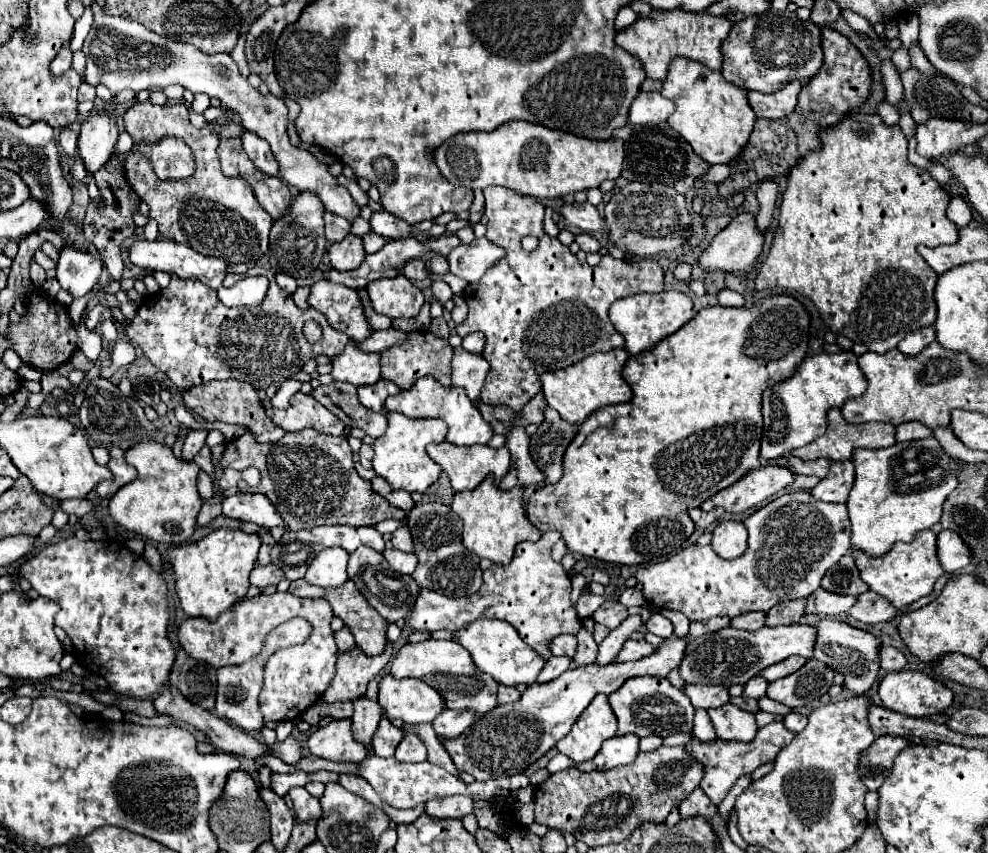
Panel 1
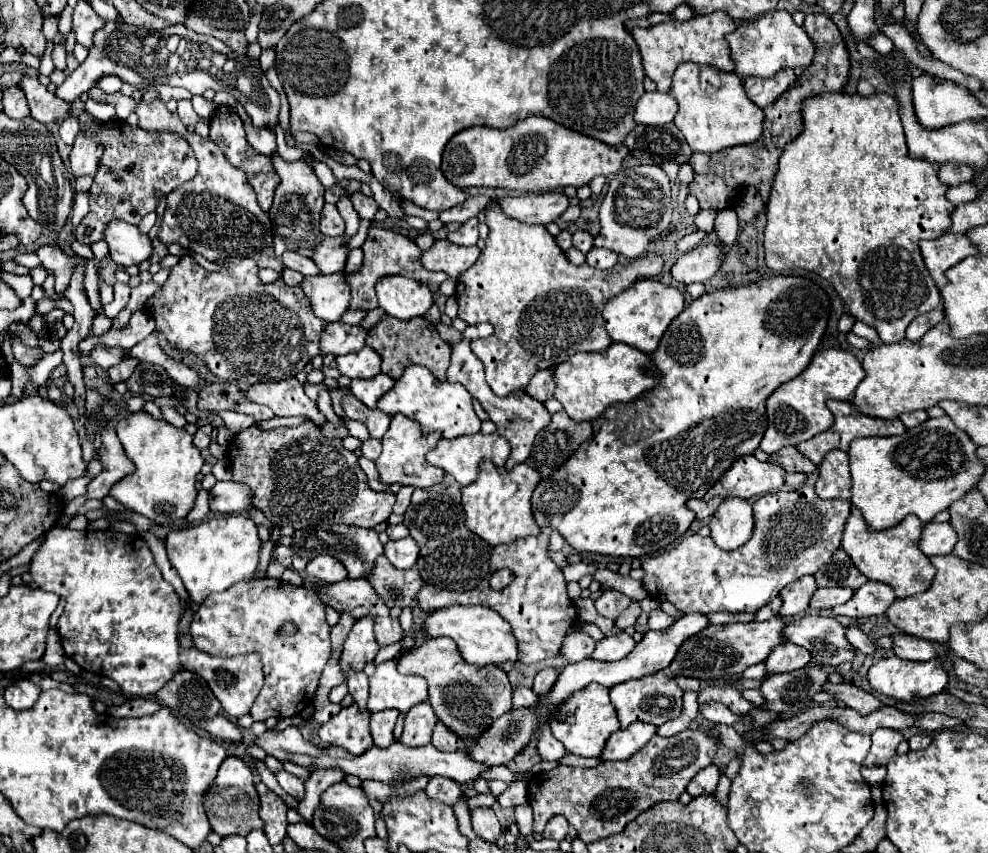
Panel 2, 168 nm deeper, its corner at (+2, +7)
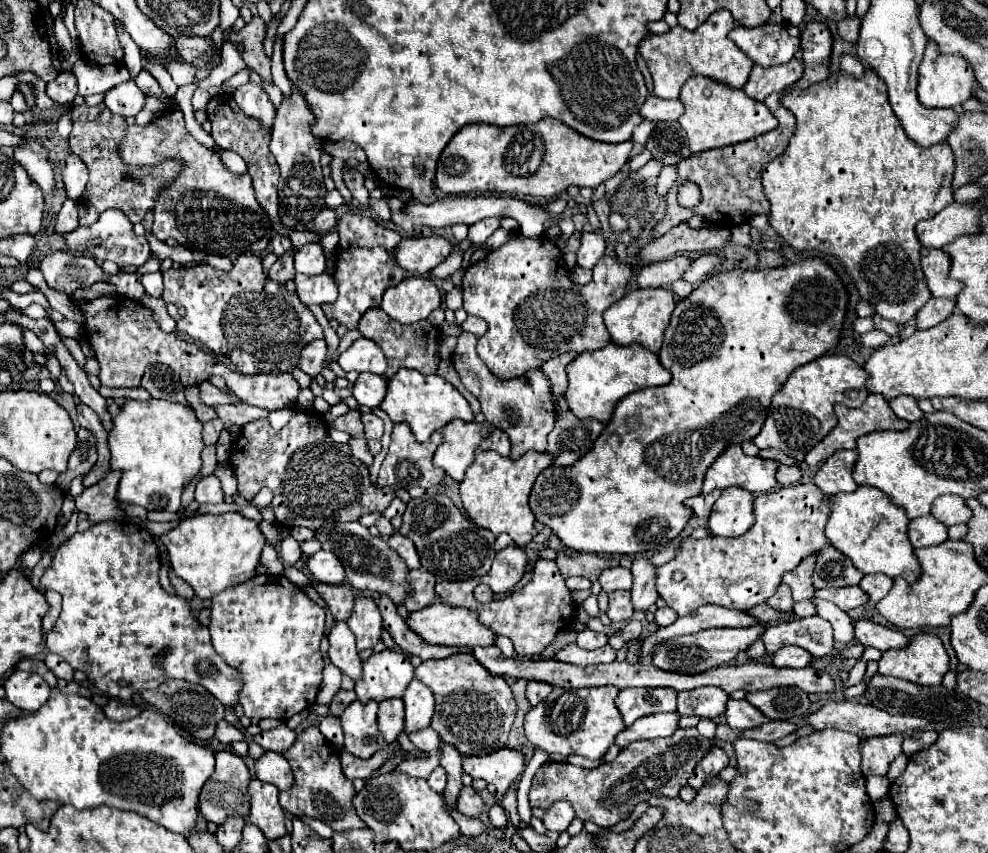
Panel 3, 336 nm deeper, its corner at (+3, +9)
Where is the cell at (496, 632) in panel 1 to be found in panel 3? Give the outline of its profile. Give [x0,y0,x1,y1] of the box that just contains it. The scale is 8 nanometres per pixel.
[406,602,496,648]

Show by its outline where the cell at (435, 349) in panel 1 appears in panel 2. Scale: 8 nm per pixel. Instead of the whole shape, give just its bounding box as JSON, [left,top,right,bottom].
[367,316,451,380]

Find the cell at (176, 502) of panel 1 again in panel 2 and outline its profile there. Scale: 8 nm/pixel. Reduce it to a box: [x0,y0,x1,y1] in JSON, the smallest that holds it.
[111,410,203,524]

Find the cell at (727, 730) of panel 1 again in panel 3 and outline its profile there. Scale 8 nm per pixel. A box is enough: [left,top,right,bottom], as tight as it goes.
[678,688,728,718]

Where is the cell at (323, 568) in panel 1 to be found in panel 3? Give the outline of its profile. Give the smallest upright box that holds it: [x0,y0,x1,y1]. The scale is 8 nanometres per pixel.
[306,550,346,584]

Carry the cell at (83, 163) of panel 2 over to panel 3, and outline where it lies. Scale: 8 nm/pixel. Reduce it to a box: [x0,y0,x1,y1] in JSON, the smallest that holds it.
[62,154,88,198]

